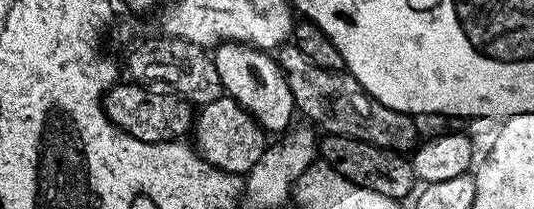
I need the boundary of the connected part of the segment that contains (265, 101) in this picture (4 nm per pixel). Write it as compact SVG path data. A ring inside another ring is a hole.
M229 42L219 44L217 62L224 92L230 98L237 100L246 108L268 132L283 130L286 132L290 128L289 123L297 108L287 75L278 58L250 44Z

